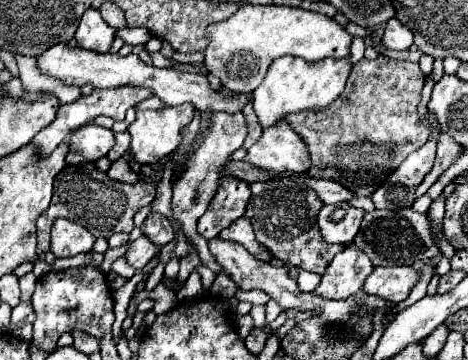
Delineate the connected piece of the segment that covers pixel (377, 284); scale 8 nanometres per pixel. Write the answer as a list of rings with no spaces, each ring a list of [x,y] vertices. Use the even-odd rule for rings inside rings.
[[[377,266],[365,280],[363,290],[367,294],[385,298],[387,302],[401,302],[409,296],[421,276],[423,272],[413,270],[411,266]]]

